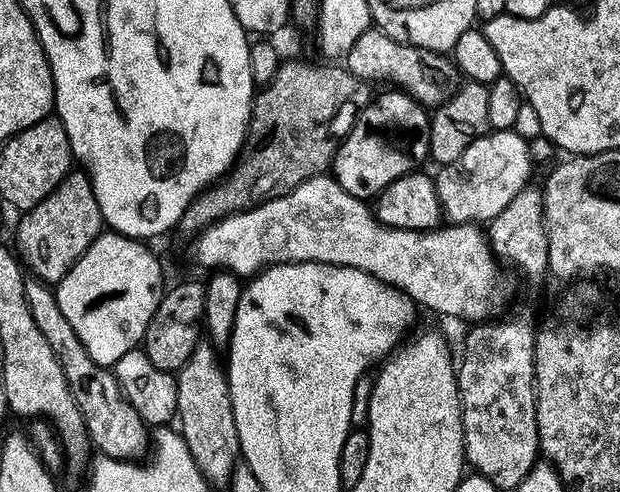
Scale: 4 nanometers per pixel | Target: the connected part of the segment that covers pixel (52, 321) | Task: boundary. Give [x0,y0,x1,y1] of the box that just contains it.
[26,280,151,459]

